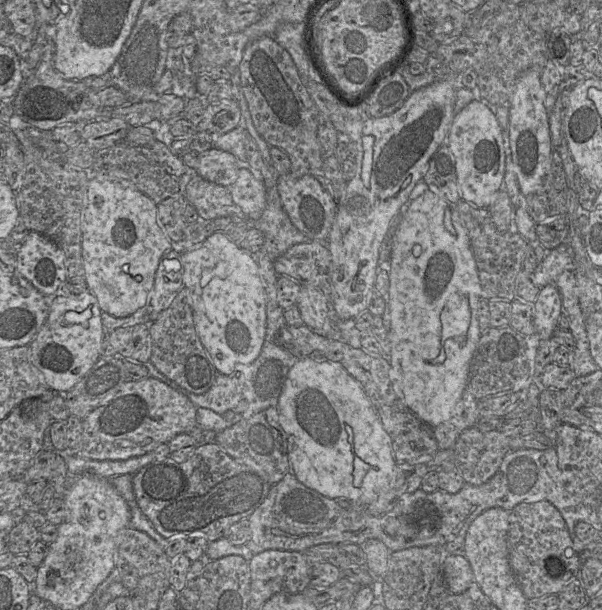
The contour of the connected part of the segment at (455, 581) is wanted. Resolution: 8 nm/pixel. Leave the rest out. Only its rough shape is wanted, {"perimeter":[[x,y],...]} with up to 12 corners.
{"perimeter":[[445,554],[442,575],[448,591],[463,593],[474,581],[464,555]]}

